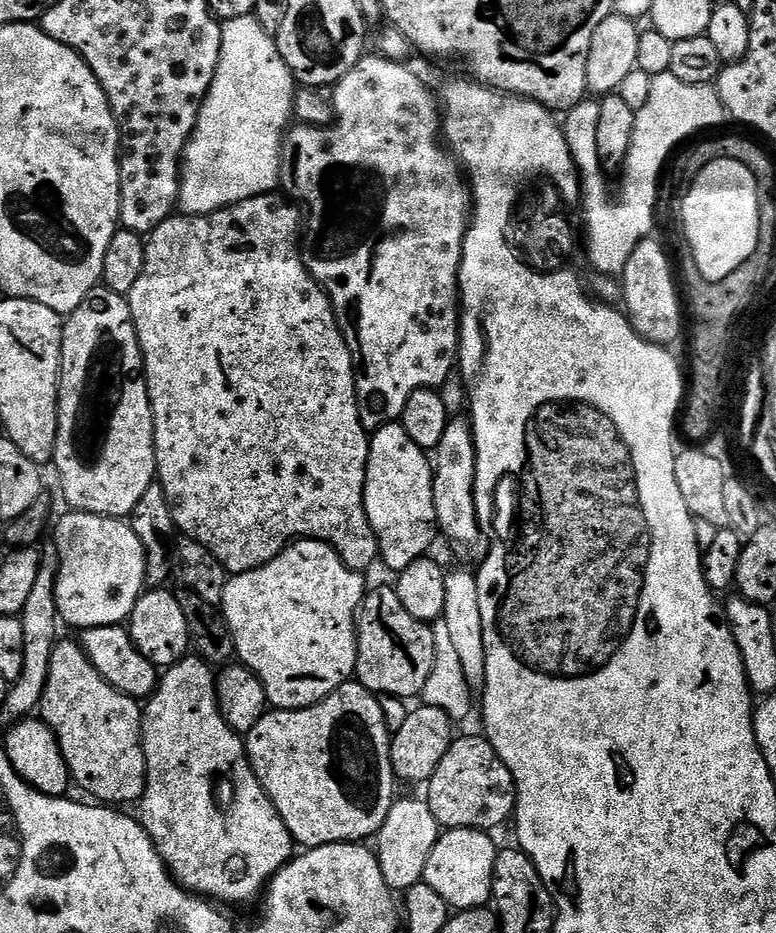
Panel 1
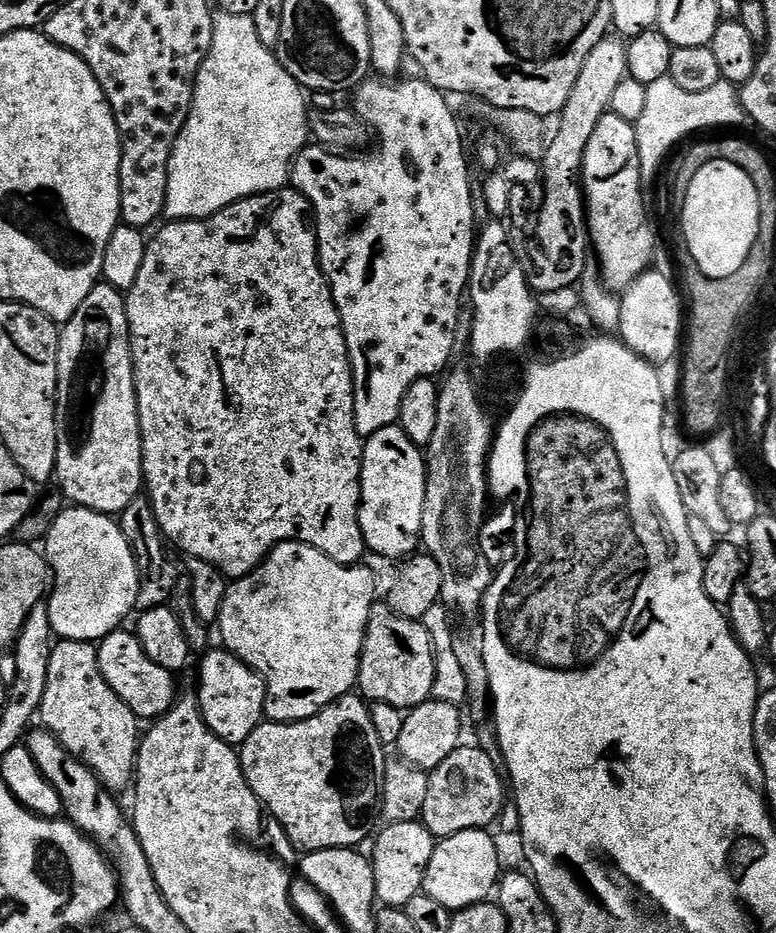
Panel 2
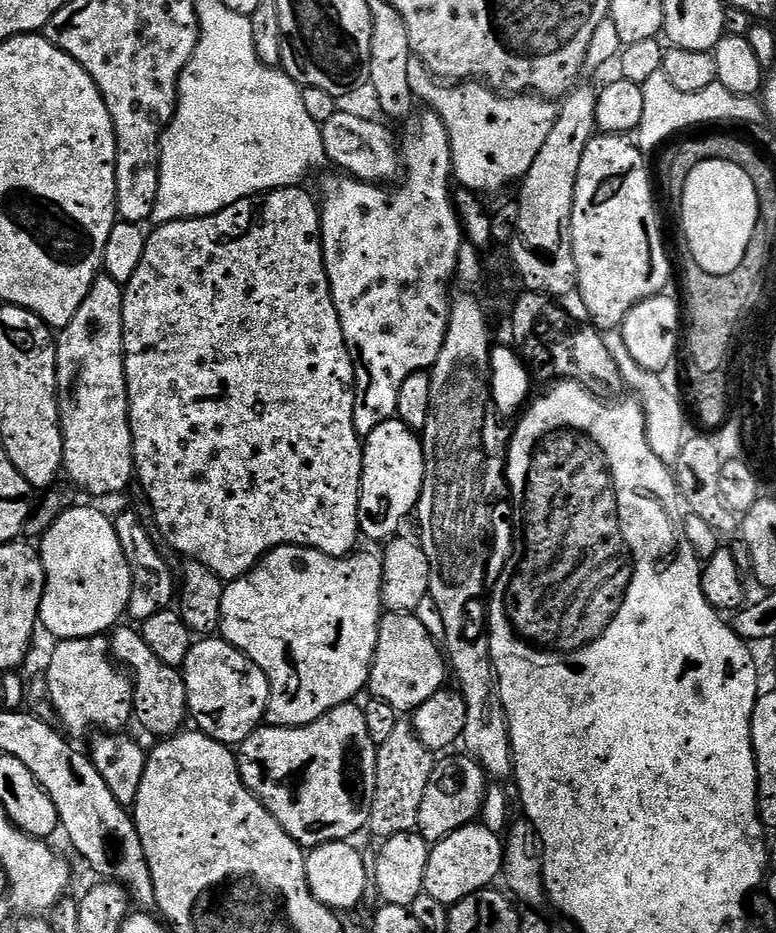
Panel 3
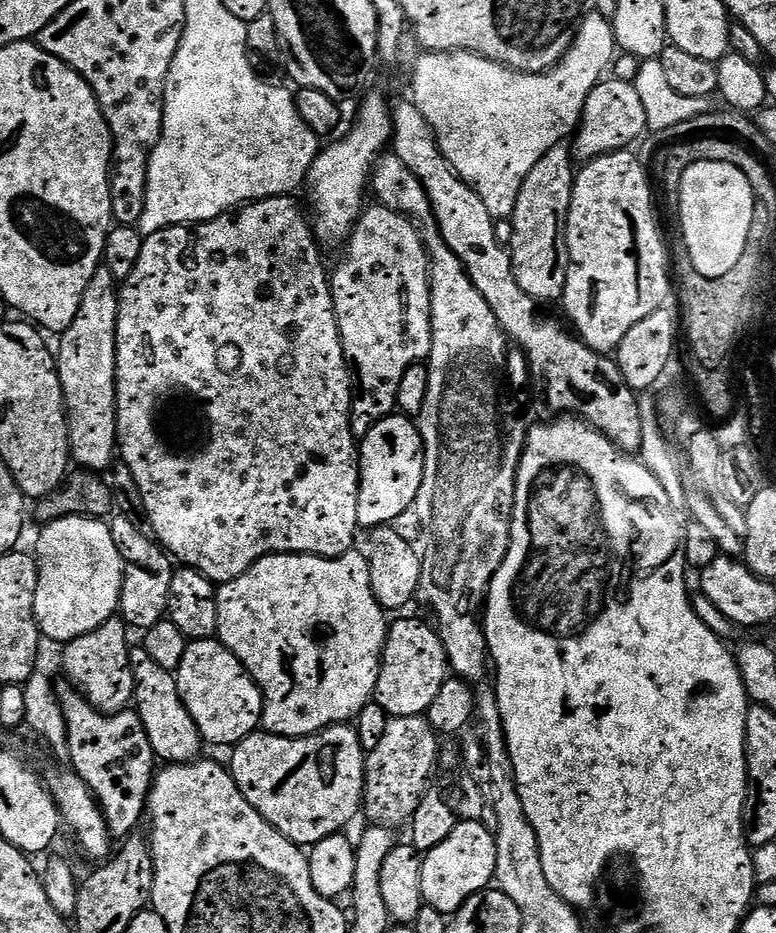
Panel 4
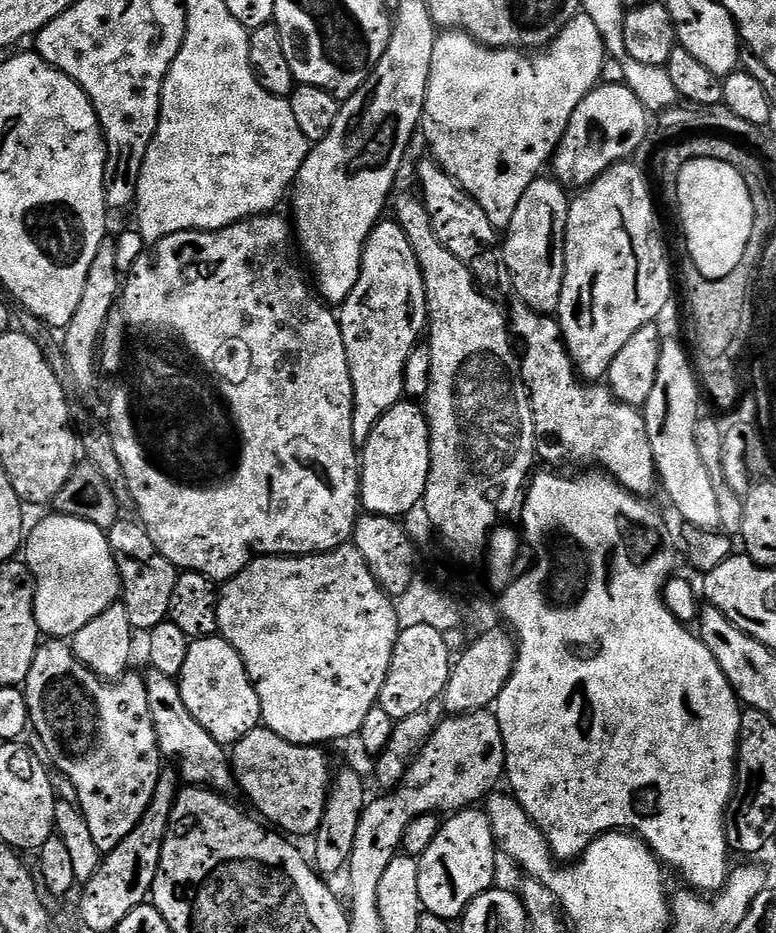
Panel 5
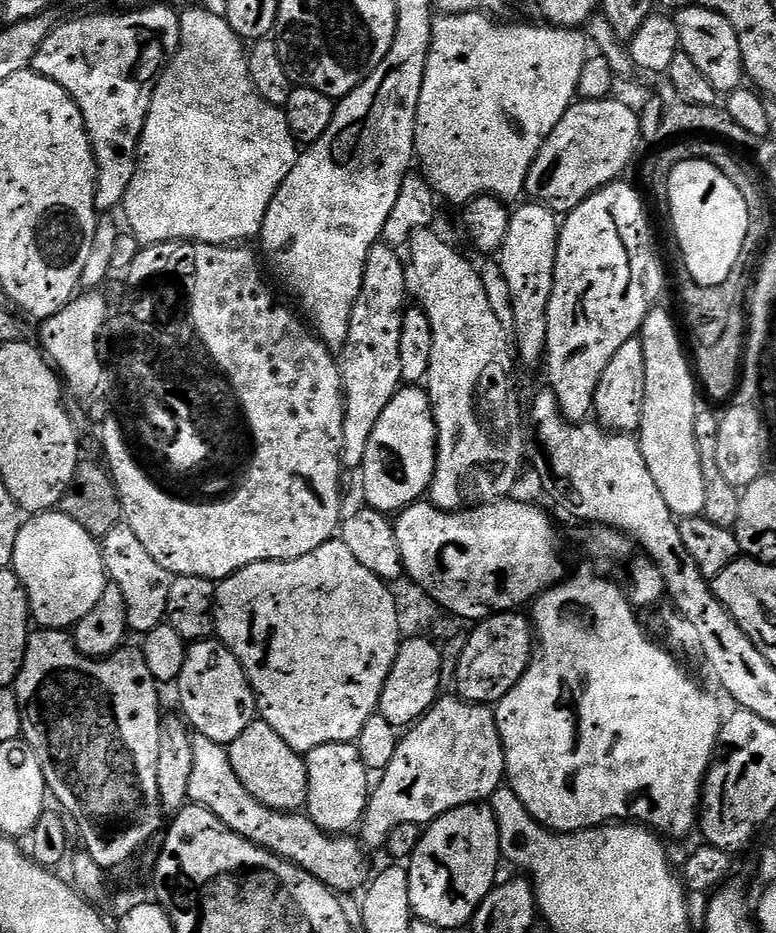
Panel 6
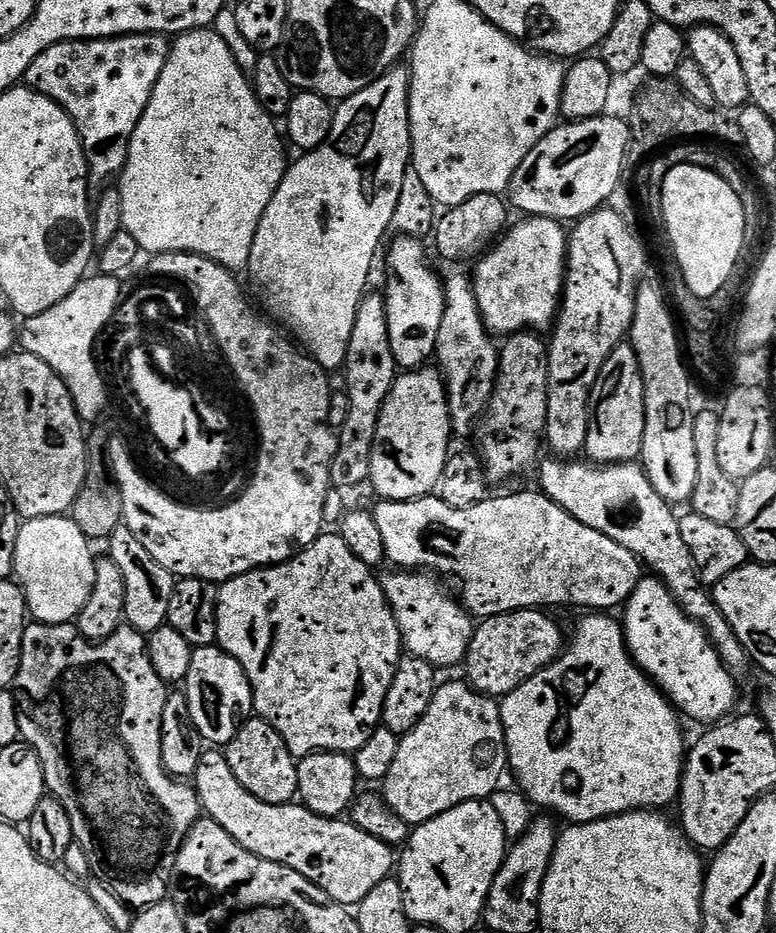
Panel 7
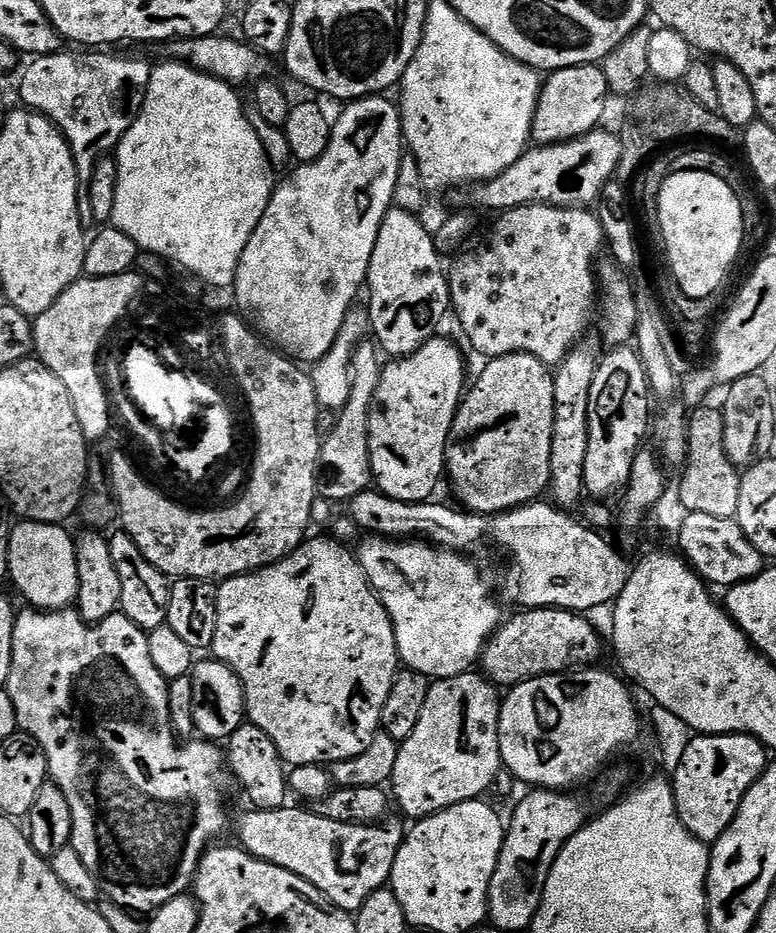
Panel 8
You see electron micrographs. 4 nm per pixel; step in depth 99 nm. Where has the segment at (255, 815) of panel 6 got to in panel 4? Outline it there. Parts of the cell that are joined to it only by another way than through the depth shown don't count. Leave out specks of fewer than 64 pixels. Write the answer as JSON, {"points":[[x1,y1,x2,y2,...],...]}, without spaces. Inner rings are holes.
{"points":[[143,646,131,649,132,673,136,679,136,695,134,711,140,715,142,726,146,730,146,738,150,738,153,757,165,765,188,764,201,755,202,737,194,718,190,718,190,710,182,702,178,694,176,677,171,672,162,670,154,658]]}

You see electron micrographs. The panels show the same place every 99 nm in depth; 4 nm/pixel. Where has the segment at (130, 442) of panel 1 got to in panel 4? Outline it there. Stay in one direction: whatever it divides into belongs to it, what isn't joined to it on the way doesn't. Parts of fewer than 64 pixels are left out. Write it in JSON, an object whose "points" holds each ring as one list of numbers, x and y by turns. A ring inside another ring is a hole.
{"points":[[99,267,82,294,74,322,59,337,58,371,68,413,70,456,81,469,103,473,118,456,116,442,116,323,118,281,106,267]]}

